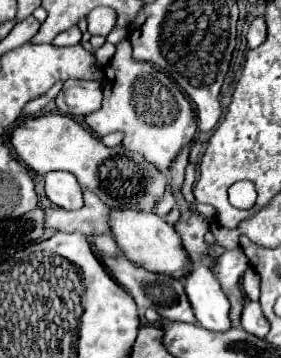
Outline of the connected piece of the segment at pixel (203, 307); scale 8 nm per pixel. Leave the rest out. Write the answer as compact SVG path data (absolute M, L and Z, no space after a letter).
M208 268L194 270L188 278L184 278L184 288L194 314L204 328L214 332L232 328L232 320L228 320L228 296L224 296L220 282Z

